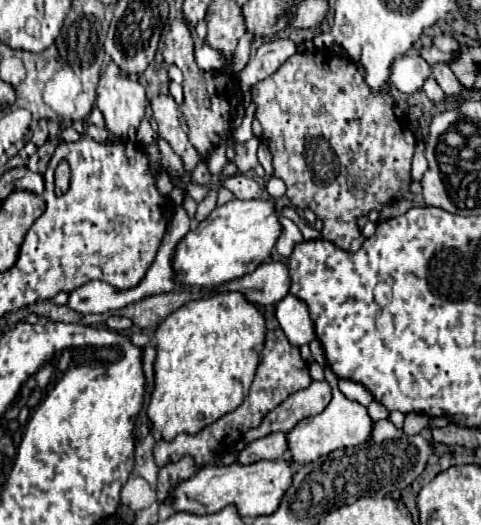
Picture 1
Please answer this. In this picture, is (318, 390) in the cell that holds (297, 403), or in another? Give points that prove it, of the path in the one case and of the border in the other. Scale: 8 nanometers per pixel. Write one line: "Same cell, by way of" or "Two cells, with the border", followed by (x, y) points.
Same cell, by way of (307, 398)

